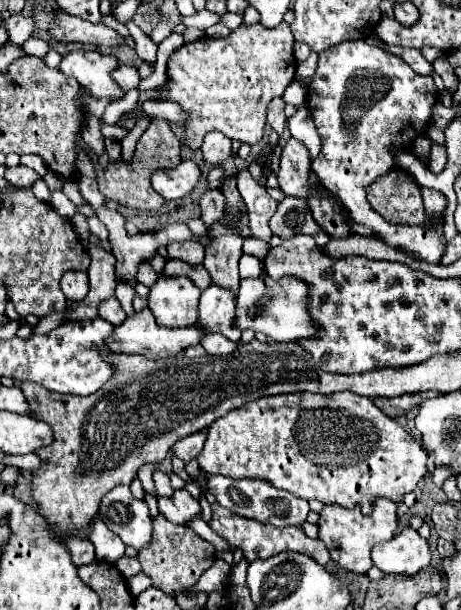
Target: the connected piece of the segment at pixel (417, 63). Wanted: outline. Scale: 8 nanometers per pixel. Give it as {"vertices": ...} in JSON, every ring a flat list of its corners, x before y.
{"vertices":[[386,45,386,47,382,47,382,49,386,49,386,51,390,51,390,53,394,53,394,55,398,55,398,57,402,57,416,73,420,73,420,75,432,75,432,63,428,63,424,57,422,57,422,53,420,53,420,49,410,49,410,47,394,47,394,45]]}

